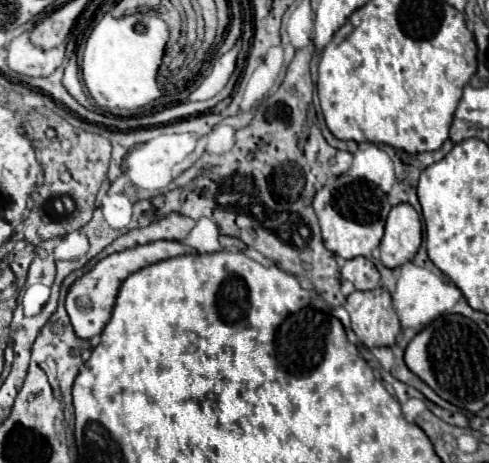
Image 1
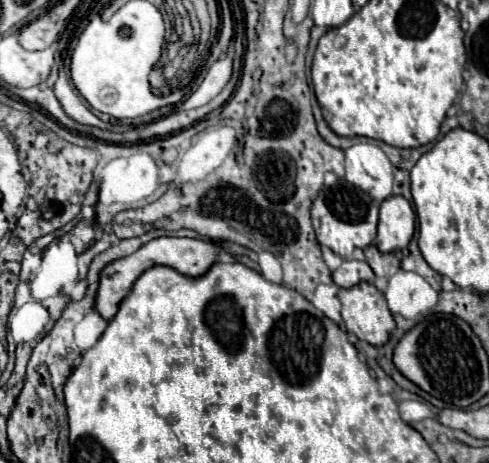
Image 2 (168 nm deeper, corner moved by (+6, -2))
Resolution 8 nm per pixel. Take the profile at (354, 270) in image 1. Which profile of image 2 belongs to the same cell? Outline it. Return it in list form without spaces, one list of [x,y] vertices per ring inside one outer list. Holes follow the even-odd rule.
[[[344,261],[334,273],[332,279],[338,287],[354,287],[360,281],[374,281],[372,269],[368,267],[366,261]]]

